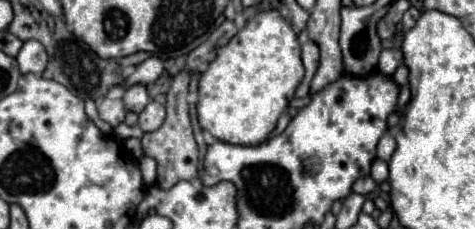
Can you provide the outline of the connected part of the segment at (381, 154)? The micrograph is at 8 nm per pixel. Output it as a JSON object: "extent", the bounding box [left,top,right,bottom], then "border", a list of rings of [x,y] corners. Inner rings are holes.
{"extent":[376,133,396,161],"border":[[[386,133],[386,135],[378,141],[378,151],[376,151],[376,157],[378,157],[378,159],[388,161],[388,159],[390,159],[390,155],[394,153],[394,147],[396,147],[394,137],[392,137],[390,133]]]}

